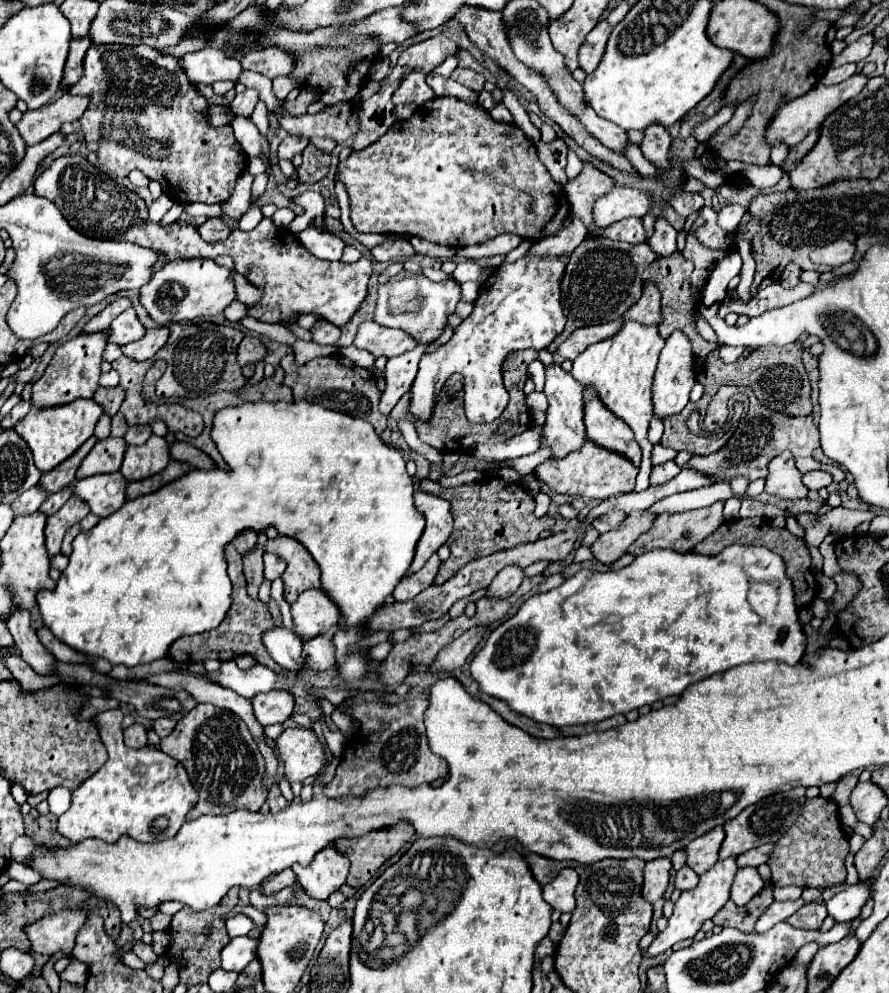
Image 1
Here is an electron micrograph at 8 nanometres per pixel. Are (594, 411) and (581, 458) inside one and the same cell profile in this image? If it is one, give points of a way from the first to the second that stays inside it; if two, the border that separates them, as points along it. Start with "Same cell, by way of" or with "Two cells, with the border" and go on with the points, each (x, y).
Two cells, with the border (587, 438), (590, 438), (594, 443), (600, 444), (602, 447), (620, 452), (624, 457), (631, 459), (632, 463), (639, 466)

